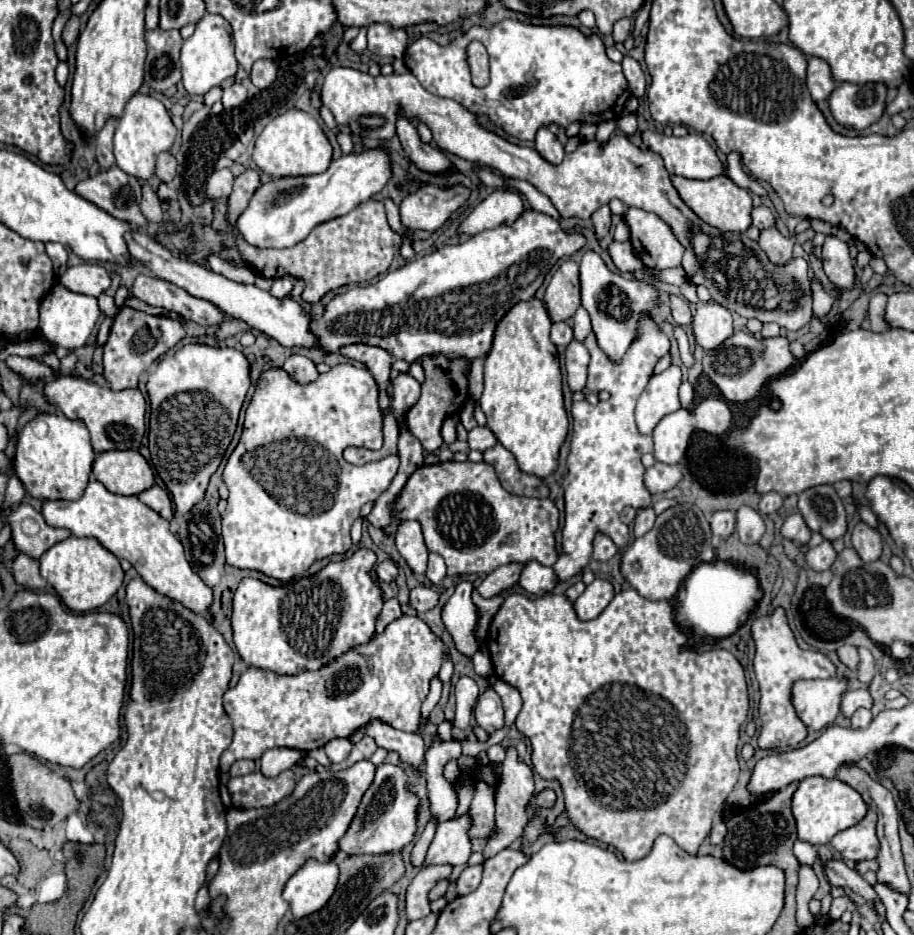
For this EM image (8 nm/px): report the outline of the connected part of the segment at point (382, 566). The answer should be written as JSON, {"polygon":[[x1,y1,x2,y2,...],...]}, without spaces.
{"polygon":[[385,559,385,561,381,561,379,565,377,565,377,569,375,569,375,573,377,573,377,579,379,581,395,581,397,579,397,575,399,575,399,567,391,561,391,559]]}

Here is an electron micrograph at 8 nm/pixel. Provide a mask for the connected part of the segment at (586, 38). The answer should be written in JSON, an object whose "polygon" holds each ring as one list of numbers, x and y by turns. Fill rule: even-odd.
{"polygon":[[505,19,491,29,471,27,469,33,447,47,421,37,407,49,405,63,423,89,455,99,475,115,487,115,495,125,521,141,533,141,535,133,551,123,569,127,571,123,597,125,613,121,623,113,623,105,631,97,623,67,607,57,601,35,585,35,571,25,545,27],[473,39,481,41,489,53,491,81,485,87,471,83,467,45]]}

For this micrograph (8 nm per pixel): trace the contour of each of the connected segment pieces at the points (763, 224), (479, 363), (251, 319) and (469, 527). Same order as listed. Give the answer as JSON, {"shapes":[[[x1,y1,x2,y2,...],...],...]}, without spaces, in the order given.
{"shapes":[[[765,205,753,207,751,219,753,219,753,225,759,227,759,229,767,229,767,227,773,227,775,225,775,217,773,217,773,213]],[[477,357,471,363,471,375,469,375,469,387,471,387,471,397,477,401,483,393,483,359]],[[127,231,125,241,129,247,129,255,139,265,145,265,155,277,165,279,165,281,185,289,193,297,207,299,207,301,215,303,221,311,225,311,233,319,241,319,241,321,249,323,253,329,259,329,263,335,277,339,283,347,289,347,289,349,293,349,293,347,307,347,307,349,319,347,317,335,309,327,313,319,311,319,311,315,307,315,303,311,303,307,297,301,293,301,289,297,277,299,269,291,261,291,255,285,241,285,241,283,229,281,223,275,217,275,199,263,191,263,191,261,179,257,175,251,163,247,157,239,153,239,151,235,147,235,143,231]],[[485,461,421,465,397,497,393,523,385,531,393,533,399,519,417,519,421,523,425,545,445,559,447,575,491,573,501,565,531,559,541,565,553,565,557,561,555,533,559,511,555,503,551,499,521,497,505,491,495,469]]]}

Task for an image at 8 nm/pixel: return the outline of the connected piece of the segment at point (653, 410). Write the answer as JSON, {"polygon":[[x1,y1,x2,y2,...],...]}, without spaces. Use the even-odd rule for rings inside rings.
{"polygon":[[671,365,663,373,651,377,635,409,639,431,651,433,665,415,681,409,677,395,679,385,681,385,681,369,677,365]]}

